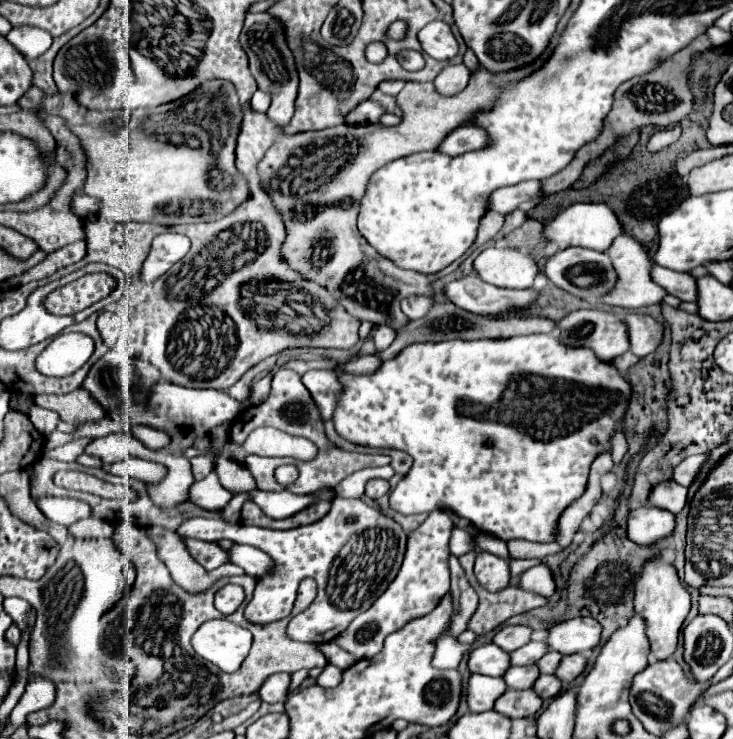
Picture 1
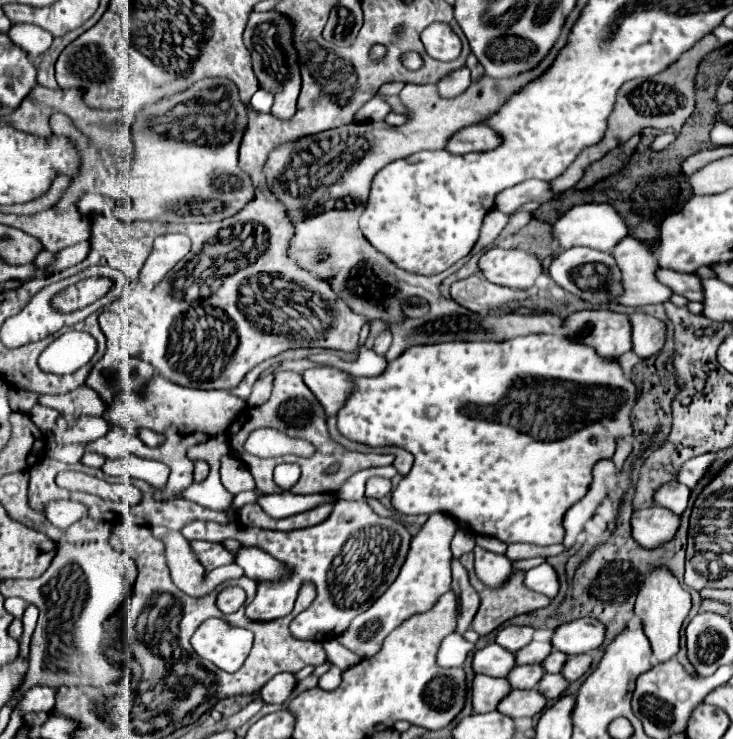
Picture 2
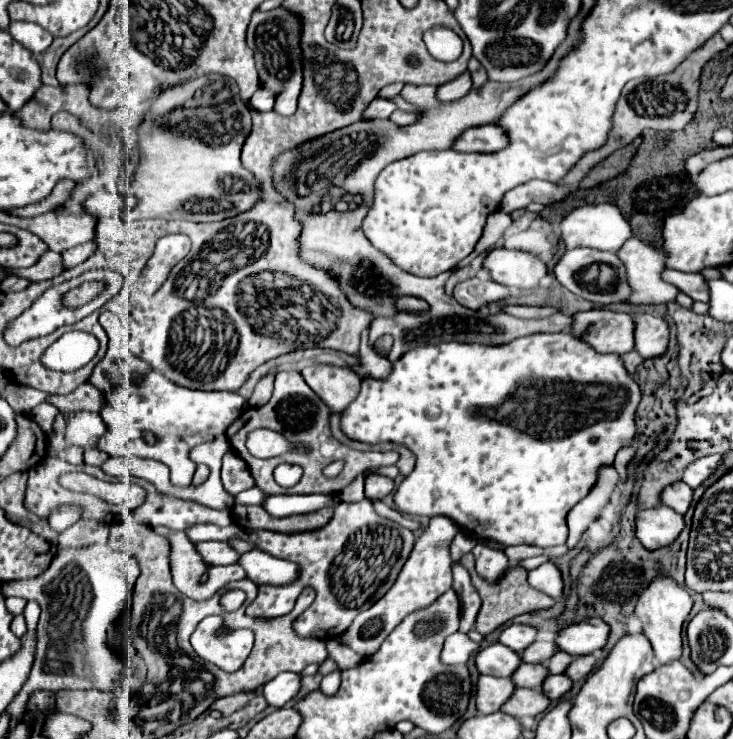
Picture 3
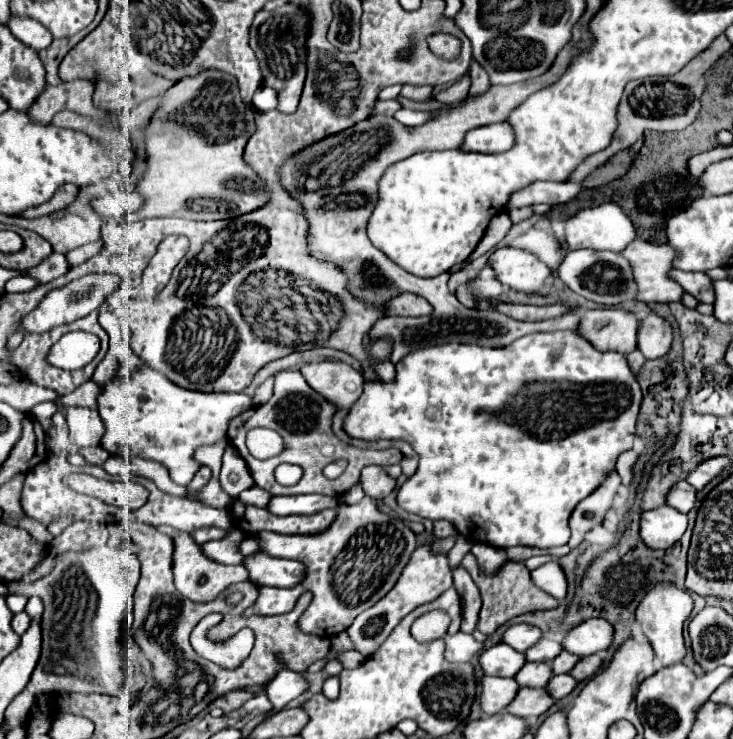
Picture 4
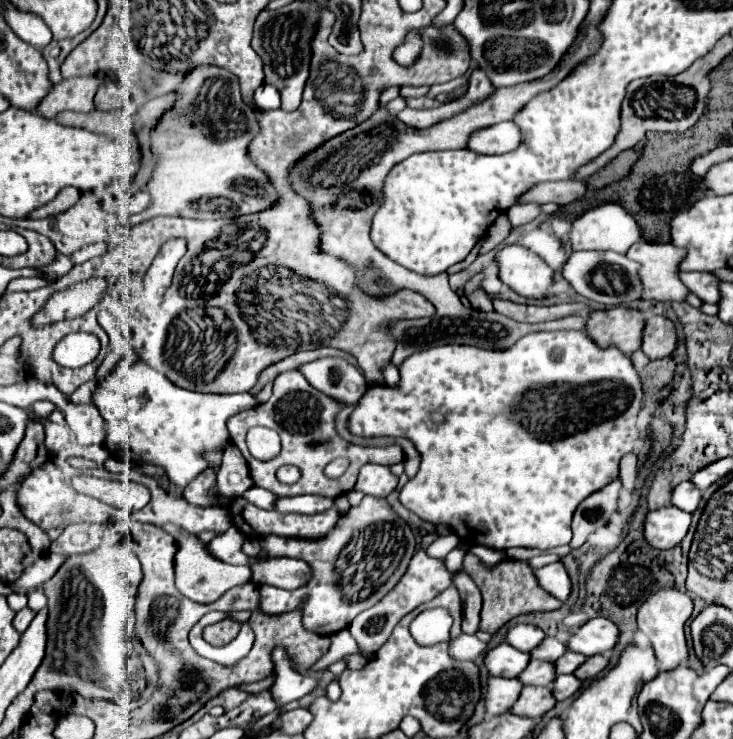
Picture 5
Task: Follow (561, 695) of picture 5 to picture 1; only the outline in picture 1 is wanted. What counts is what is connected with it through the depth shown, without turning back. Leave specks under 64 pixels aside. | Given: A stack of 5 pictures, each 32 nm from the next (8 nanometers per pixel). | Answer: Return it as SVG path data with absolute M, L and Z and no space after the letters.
M542 674L540 680L536 680L536 684L534 684L534 690L536 690L544 700L550 700L550 698L558 696L562 688L564 688L562 680L560 680L558 676L554 676L554 674Z

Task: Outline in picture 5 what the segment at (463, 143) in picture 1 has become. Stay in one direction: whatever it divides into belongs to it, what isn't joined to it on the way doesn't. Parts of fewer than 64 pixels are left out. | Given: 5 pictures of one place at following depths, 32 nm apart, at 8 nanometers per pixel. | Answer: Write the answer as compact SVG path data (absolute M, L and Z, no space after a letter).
M500 122L484 132L476 132L468 142L468 148L480 154L506 154L520 144L520 130L514 122Z

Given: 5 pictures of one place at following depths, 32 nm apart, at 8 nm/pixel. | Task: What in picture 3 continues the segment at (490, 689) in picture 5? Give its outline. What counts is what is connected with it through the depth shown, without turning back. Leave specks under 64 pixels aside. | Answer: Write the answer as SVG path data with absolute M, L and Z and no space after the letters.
M480 676L478 678L478 692L476 692L476 706L480 714L494 714L510 700L516 686L510 678L496 678L496 676Z

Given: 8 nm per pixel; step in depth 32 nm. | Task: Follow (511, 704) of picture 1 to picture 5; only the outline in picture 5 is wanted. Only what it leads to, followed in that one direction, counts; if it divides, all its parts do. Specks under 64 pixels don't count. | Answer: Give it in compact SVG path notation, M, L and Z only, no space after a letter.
M524 686L520 700L514 704L512 712L518 716L528 718L542 718L548 710L552 710L556 704L556 698L552 694L552 686L538 688L538 686Z

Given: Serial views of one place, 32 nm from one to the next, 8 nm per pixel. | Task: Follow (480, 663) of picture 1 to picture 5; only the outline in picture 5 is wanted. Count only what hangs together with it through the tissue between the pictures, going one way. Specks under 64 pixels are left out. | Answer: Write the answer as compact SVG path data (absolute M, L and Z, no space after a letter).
M500 644L492 650L486 652L486 668L490 670L492 676L502 676L502 678L518 678L518 674L528 666L530 654L520 652L510 644Z

